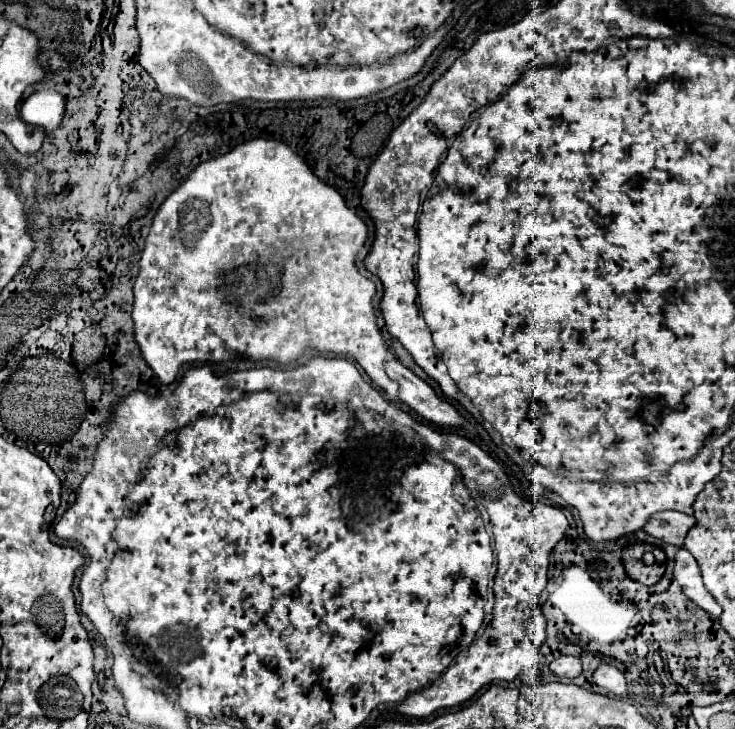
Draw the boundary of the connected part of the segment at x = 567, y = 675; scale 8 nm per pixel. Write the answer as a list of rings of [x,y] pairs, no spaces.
[[[563,655],[563,657],[557,657],[551,665],[549,665],[551,673],[561,677],[561,679],[573,679],[573,677],[579,677],[581,675],[581,661],[579,657],[571,657],[571,655]]]

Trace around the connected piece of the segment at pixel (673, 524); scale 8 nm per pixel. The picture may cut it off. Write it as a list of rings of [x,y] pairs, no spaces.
[[[663,511],[649,517],[649,521],[643,525],[643,531],[649,533],[655,539],[661,539],[669,545],[683,547],[683,539],[691,527],[695,527],[693,515],[683,515],[679,511]]]

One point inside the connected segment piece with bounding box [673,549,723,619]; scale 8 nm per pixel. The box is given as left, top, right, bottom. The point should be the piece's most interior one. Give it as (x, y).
(686, 571)

